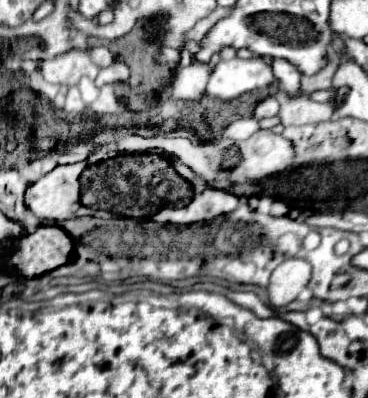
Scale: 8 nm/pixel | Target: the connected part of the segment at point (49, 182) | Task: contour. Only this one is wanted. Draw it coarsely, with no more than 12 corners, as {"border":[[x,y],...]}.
{"border":[[88,160],[58,166],[32,186],[24,202],[46,220],[112,218],[80,204]]}

